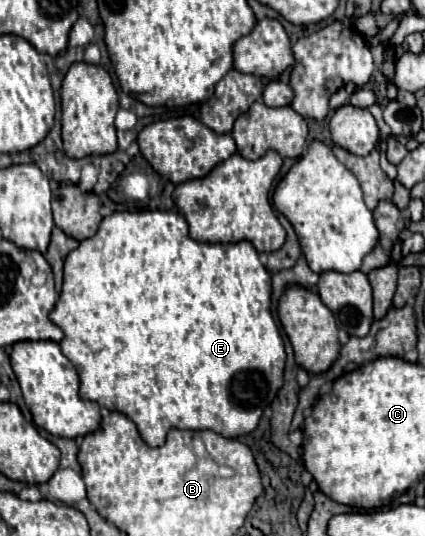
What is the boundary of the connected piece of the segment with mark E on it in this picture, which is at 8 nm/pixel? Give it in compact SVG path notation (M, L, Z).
M144 211L144 213L114 213L104 217L98 233L90 239L84 239L78 249L74 249L64 261L64 285L62 295L50 313L50 319L64 331L64 339L60 341L62 353L74 363L80 375L80 397L88 401L96 401L98 405L124 413L130 417L142 439L150 447L160 447L166 443L166 435L170 429L212 429L222 437L240 437L256 429L262 411L272 403L274 395L282 387L284 373L284 341L270 313L270 295L272 295L272 279L266 267L258 259L258 251L250 241L240 241L234 245L212 245L190 239L186 219L176 211Z

